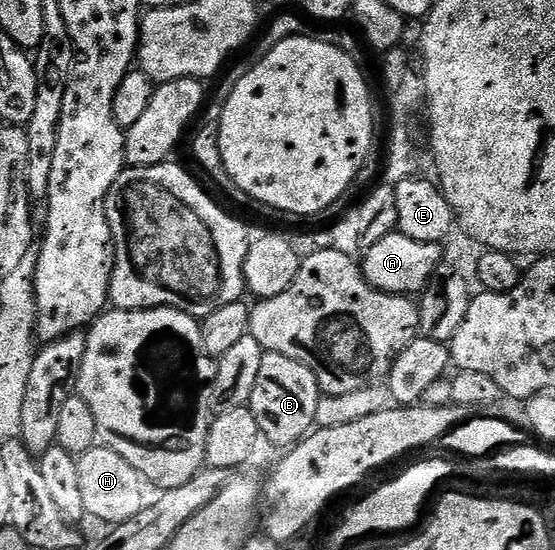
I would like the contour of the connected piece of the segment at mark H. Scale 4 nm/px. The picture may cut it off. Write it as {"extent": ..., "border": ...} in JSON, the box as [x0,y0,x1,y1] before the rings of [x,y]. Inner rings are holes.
{"extent":[77,446,148,526],"border":[[[95,446],[89,448],[82,456],[77,457],[78,469],[80,470],[80,495],[84,497],[84,510],[86,516],[95,516],[98,520],[103,520],[106,526],[123,524],[128,522],[128,518],[136,518],[140,510],[146,507],[148,495],[148,481],[116,450],[105,446]]]}

